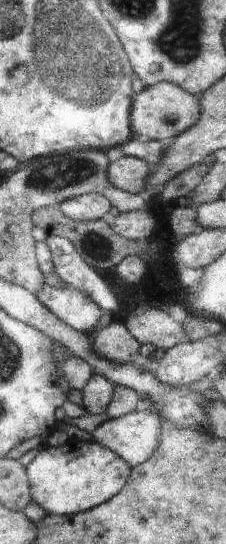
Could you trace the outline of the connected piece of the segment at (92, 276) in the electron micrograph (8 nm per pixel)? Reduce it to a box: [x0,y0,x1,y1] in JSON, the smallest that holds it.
[46,235,120,316]

